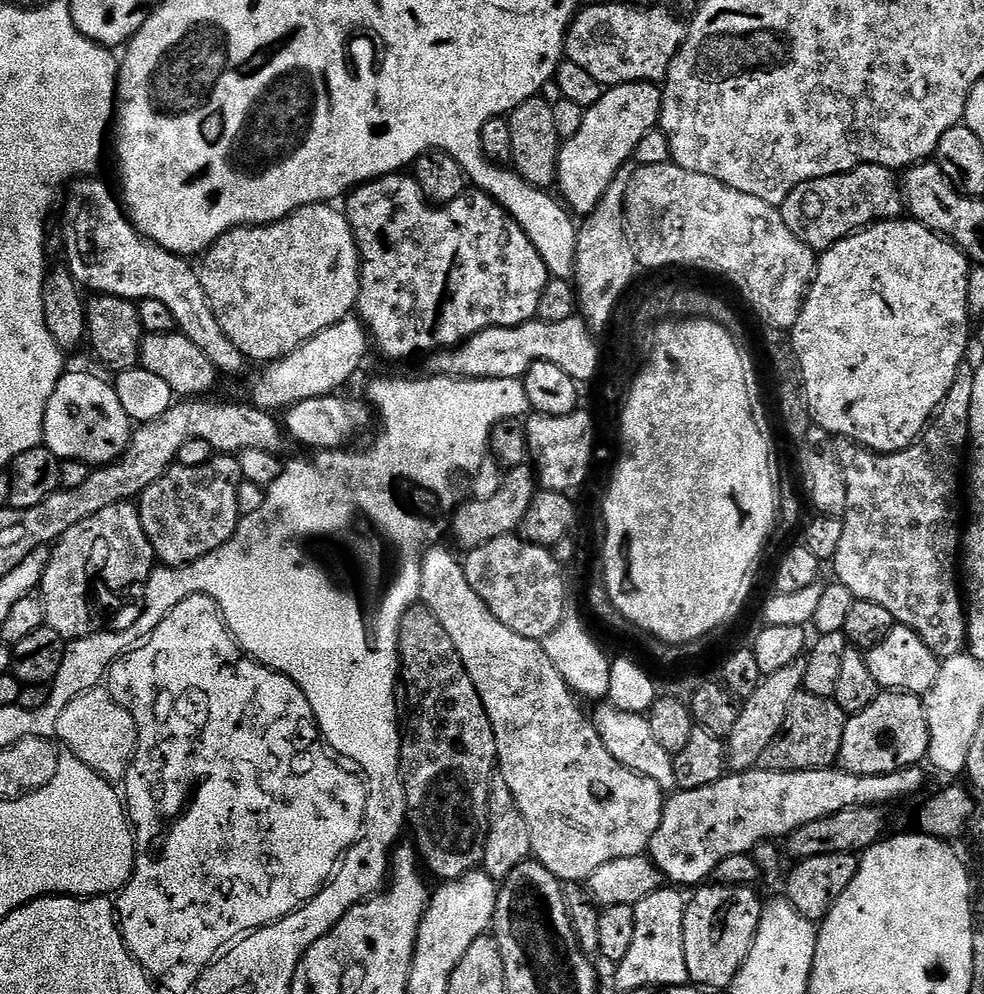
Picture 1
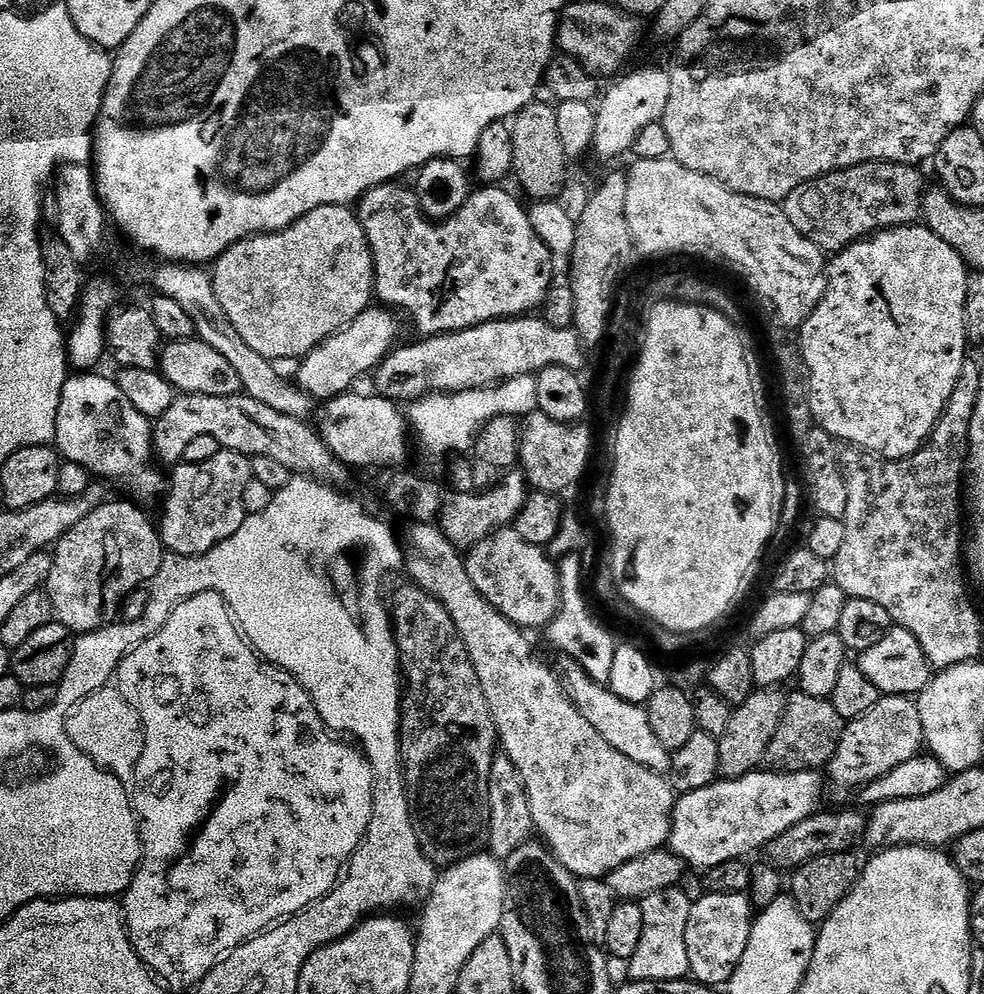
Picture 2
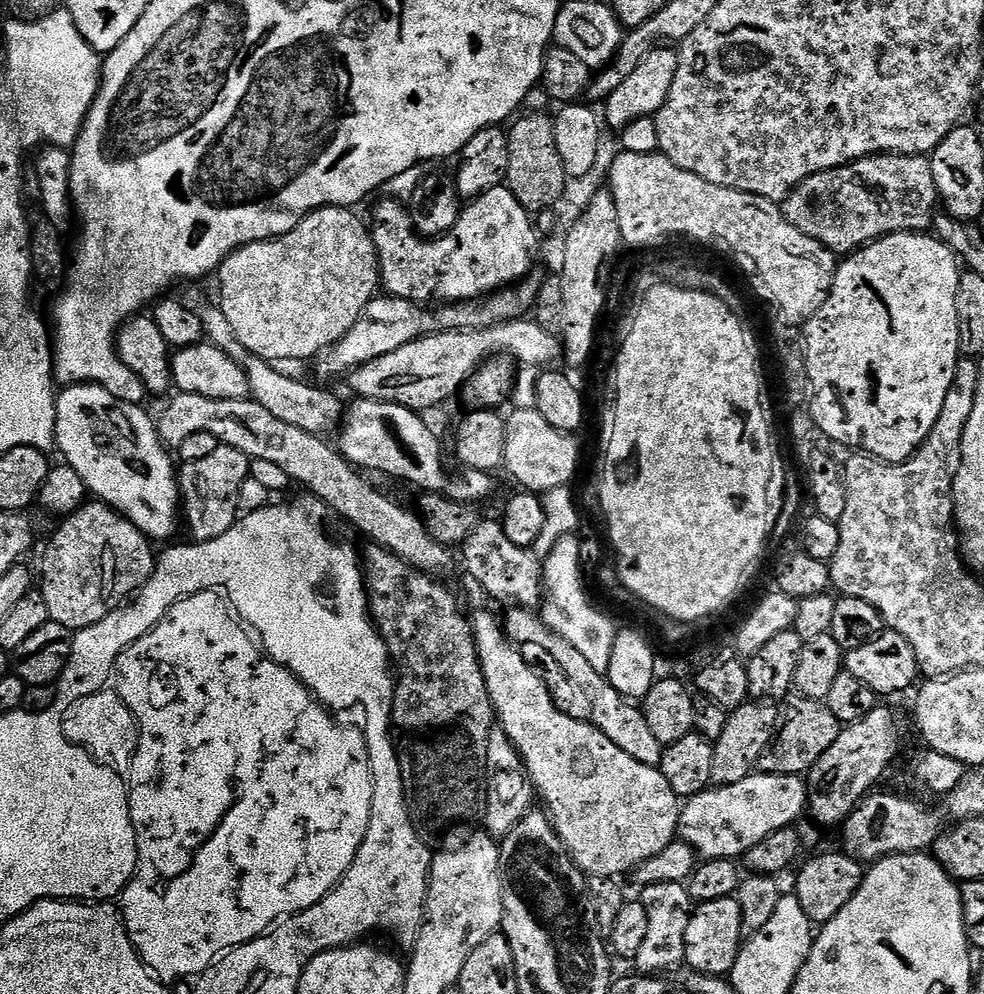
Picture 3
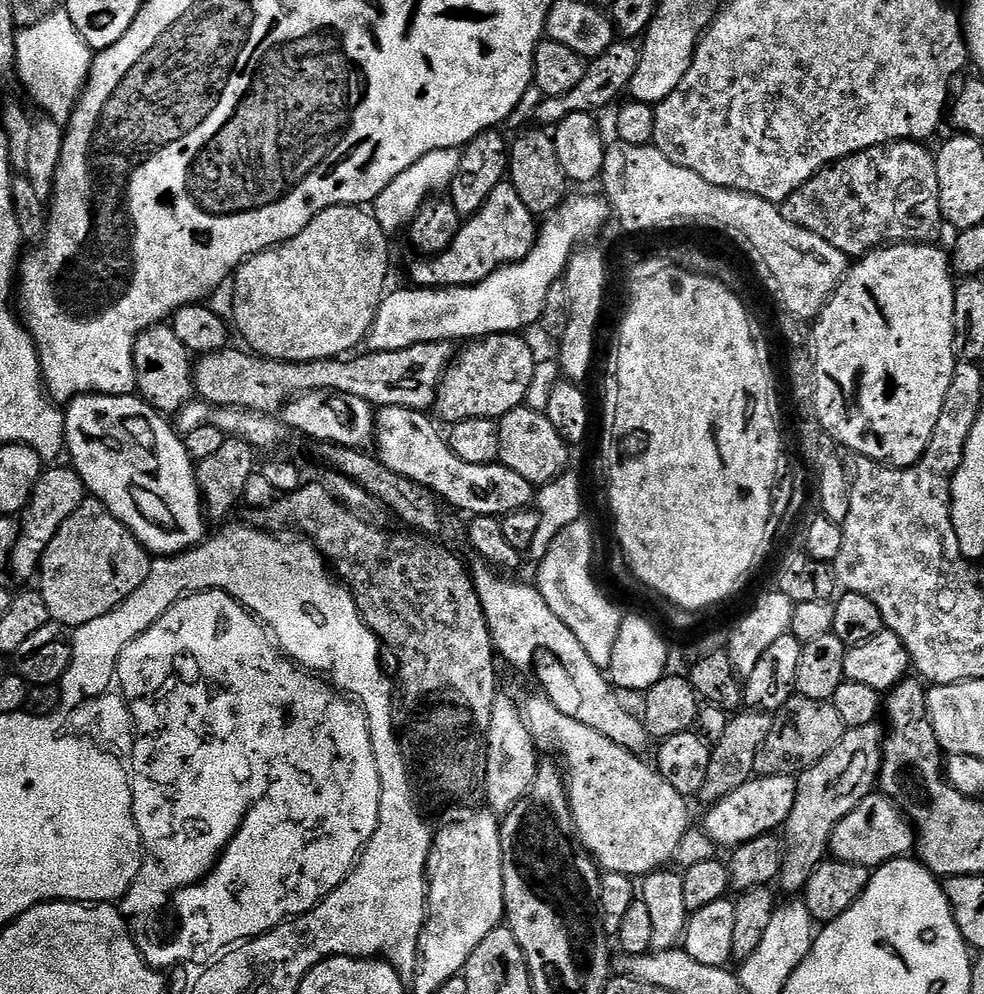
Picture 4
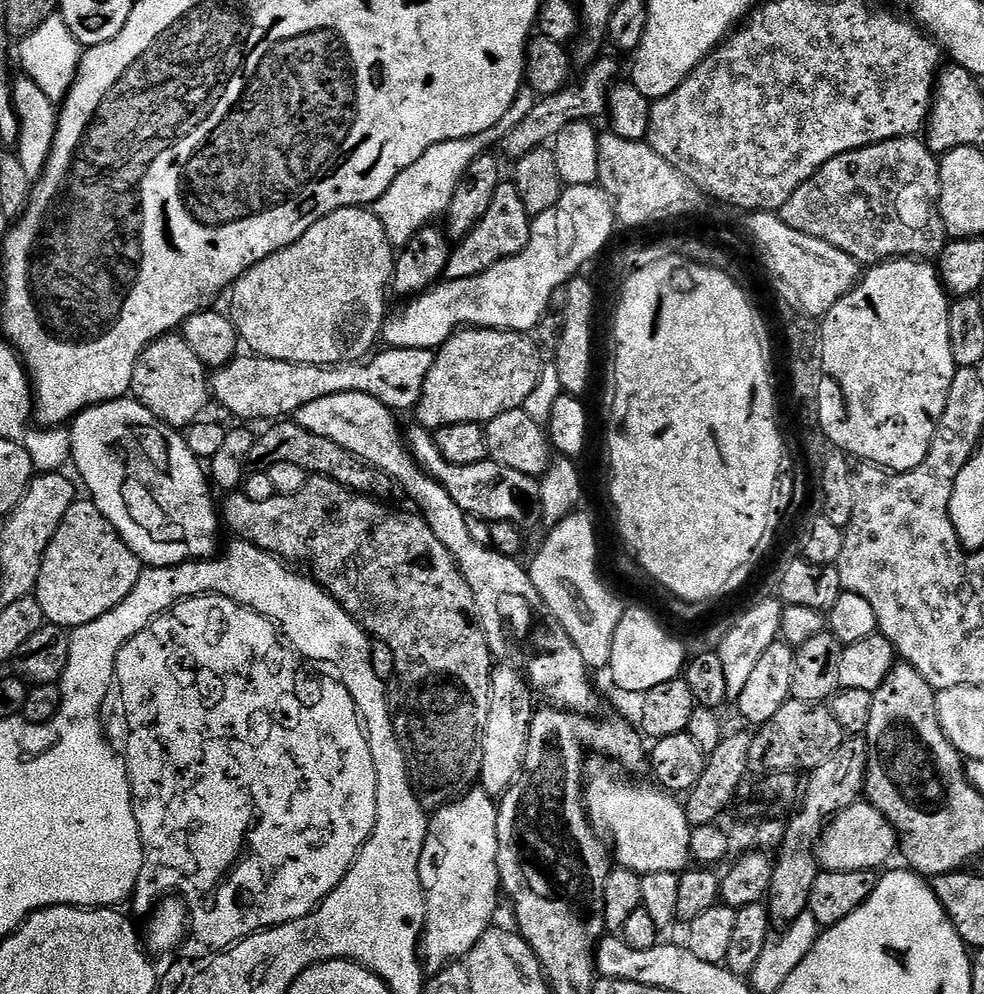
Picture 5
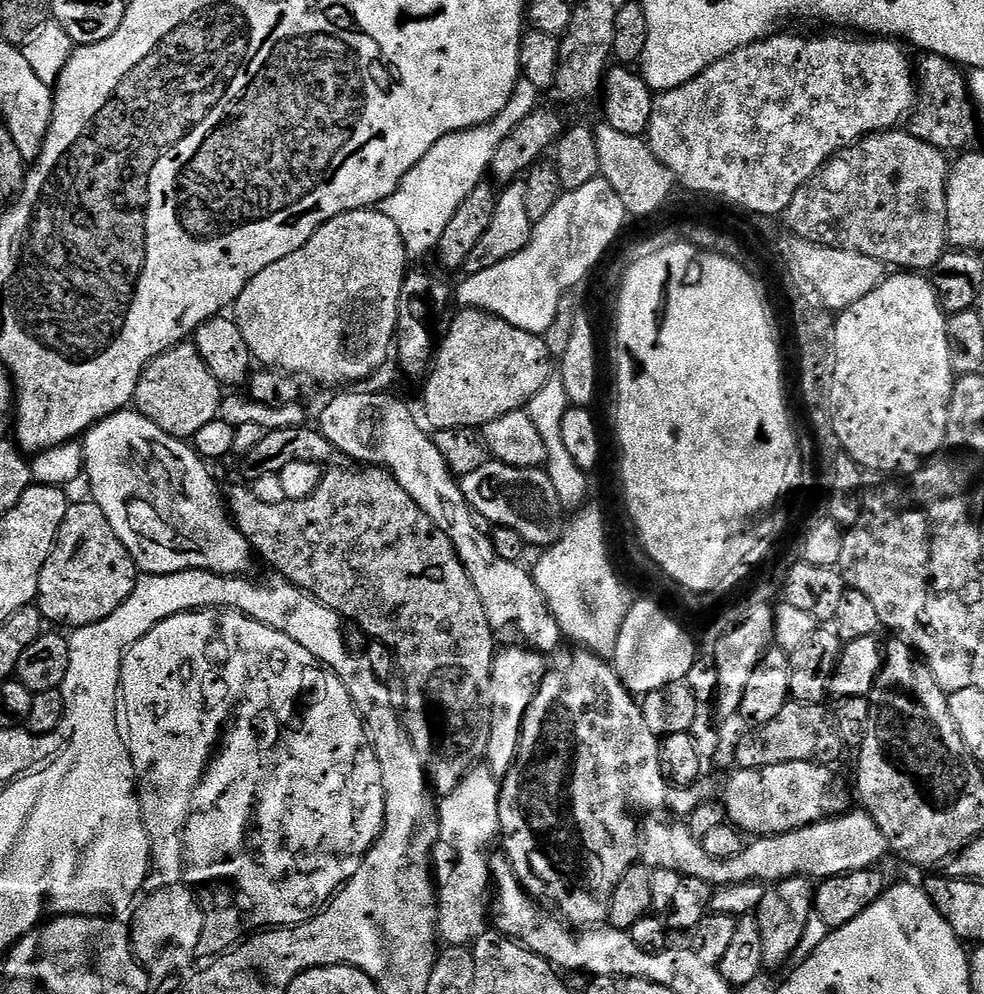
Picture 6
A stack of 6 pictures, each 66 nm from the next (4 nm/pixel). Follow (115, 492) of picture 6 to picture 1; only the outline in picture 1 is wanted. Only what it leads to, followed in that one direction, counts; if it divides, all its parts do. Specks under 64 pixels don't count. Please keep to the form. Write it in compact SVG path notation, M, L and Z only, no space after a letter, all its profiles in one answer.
M68 370L61 376L50 394L50 402L46 406L42 444L43 447L52 451L59 461L81 460L83 464L99 466L113 464L124 455L124 451L128 449L128 444L132 440L133 431L133 421L129 420L121 393L117 389L115 392L100 376Z

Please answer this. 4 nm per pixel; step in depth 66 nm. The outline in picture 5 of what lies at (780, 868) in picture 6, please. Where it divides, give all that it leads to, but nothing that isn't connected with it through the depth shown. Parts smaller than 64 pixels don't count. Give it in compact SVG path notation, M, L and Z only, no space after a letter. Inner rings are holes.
M596 768L593 772L591 769L587 773L584 803L593 828L614 845L615 863L641 876L685 871L692 860L693 830L688 824L685 805L655 783L639 784L636 778L629 778L623 771L612 768ZM857 802L846 806L837 816L831 817L816 845L816 861L825 872L834 870L866 870L876 872L883 869L888 859L898 852L898 837L894 826L873 804Z

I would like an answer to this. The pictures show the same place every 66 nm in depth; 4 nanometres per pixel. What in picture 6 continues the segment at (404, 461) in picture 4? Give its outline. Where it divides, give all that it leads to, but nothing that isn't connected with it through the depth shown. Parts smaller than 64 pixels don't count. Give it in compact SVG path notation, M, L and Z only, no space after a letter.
M489 462L474 470L474 474L466 474L460 480L460 488L472 510L484 514L492 526L518 530L525 545L537 544L537 549L543 550L559 540L562 531L560 499L543 467L519 468Z

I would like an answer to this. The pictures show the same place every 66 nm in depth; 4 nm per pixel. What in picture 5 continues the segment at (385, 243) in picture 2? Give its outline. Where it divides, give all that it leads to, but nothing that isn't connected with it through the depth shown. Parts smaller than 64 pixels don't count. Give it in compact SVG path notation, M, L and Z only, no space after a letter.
M501 182L494 194L494 202L490 202L490 210L486 210L486 218L474 226L465 240L453 247L452 257L448 259L447 279L461 280L477 276L490 270L490 266L518 254L528 245L531 229L532 220L526 206L522 206L522 194L518 194L515 183Z

